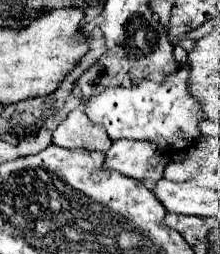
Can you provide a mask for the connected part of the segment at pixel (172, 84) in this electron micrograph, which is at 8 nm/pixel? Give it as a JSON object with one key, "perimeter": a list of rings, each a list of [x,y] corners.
{"perimeter":[[[185,67],[169,73],[163,83],[145,79],[135,87],[115,87],[101,95],[89,97],[87,117],[103,123],[107,135],[115,139],[151,139],[165,153],[183,153],[199,137],[199,123],[203,121],[201,103],[189,93],[189,71]]]}

